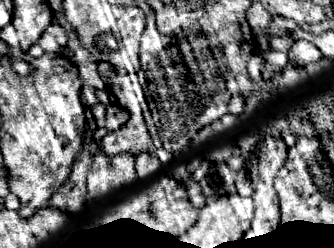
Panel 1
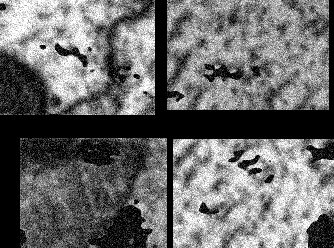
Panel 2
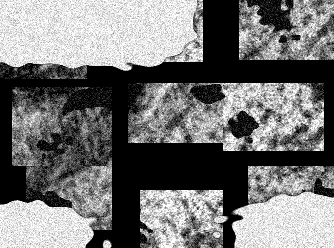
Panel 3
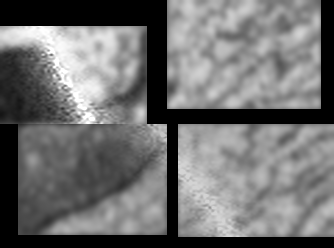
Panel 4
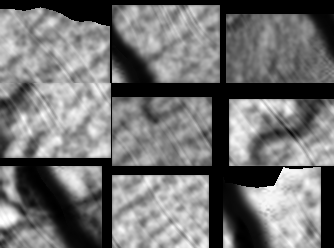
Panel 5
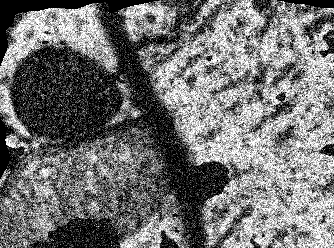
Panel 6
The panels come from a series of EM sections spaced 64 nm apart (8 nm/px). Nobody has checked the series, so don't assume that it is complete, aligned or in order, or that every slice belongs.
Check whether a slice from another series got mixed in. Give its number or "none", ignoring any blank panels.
1

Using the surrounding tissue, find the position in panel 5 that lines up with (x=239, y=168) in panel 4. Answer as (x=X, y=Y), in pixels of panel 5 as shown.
(x=201, y=52)

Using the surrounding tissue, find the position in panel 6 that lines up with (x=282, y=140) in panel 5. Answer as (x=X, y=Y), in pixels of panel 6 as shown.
(x=153, y=47)

